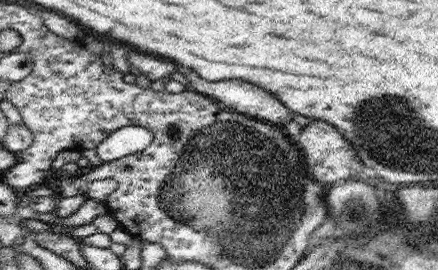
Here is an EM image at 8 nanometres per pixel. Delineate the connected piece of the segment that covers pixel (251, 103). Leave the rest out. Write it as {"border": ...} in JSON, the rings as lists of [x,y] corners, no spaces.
{"border":[[[128,52],[128,66],[130,68],[138,68],[140,74],[144,74],[150,82],[154,80],[160,80],[162,76],[170,74],[170,72],[182,72],[186,78],[188,78],[188,88],[198,92],[198,94],[204,94],[204,96],[212,96],[212,100],[216,104],[220,104],[222,108],[230,110],[230,112],[238,112],[238,114],[246,114],[246,116],[256,116],[256,120],[268,120],[268,124],[274,124],[274,126],[280,126],[284,128],[288,122],[292,122],[292,112],[282,106],[276,98],[272,98],[272,94],[268,94],[266,90],[260,90],[258,86],[252,86],[250,82],[236,82],[236,80],[224,80],[224,82],[206,82],[202,78],[198,78],[198,74],[194,74],[194,70],[188,70],[184,66],[176,66],[174,62],[164,62],[162,58],[152,58],[148,54],[140,54],[140,52]]]}

